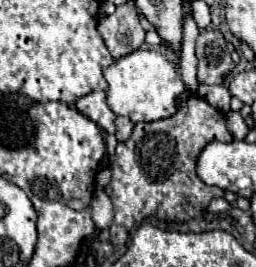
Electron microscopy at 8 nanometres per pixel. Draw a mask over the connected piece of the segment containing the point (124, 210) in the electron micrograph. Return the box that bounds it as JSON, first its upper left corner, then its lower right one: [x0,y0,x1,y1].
[109,96,233,246]

